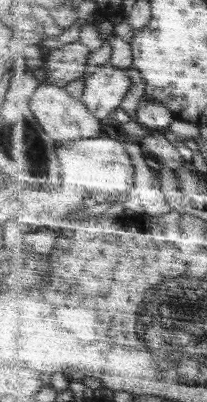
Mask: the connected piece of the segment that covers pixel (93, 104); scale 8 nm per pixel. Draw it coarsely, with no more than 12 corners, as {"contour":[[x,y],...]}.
{"contour":[[106,63],[87,78],[82,100],[110,121],[134,79]]}

